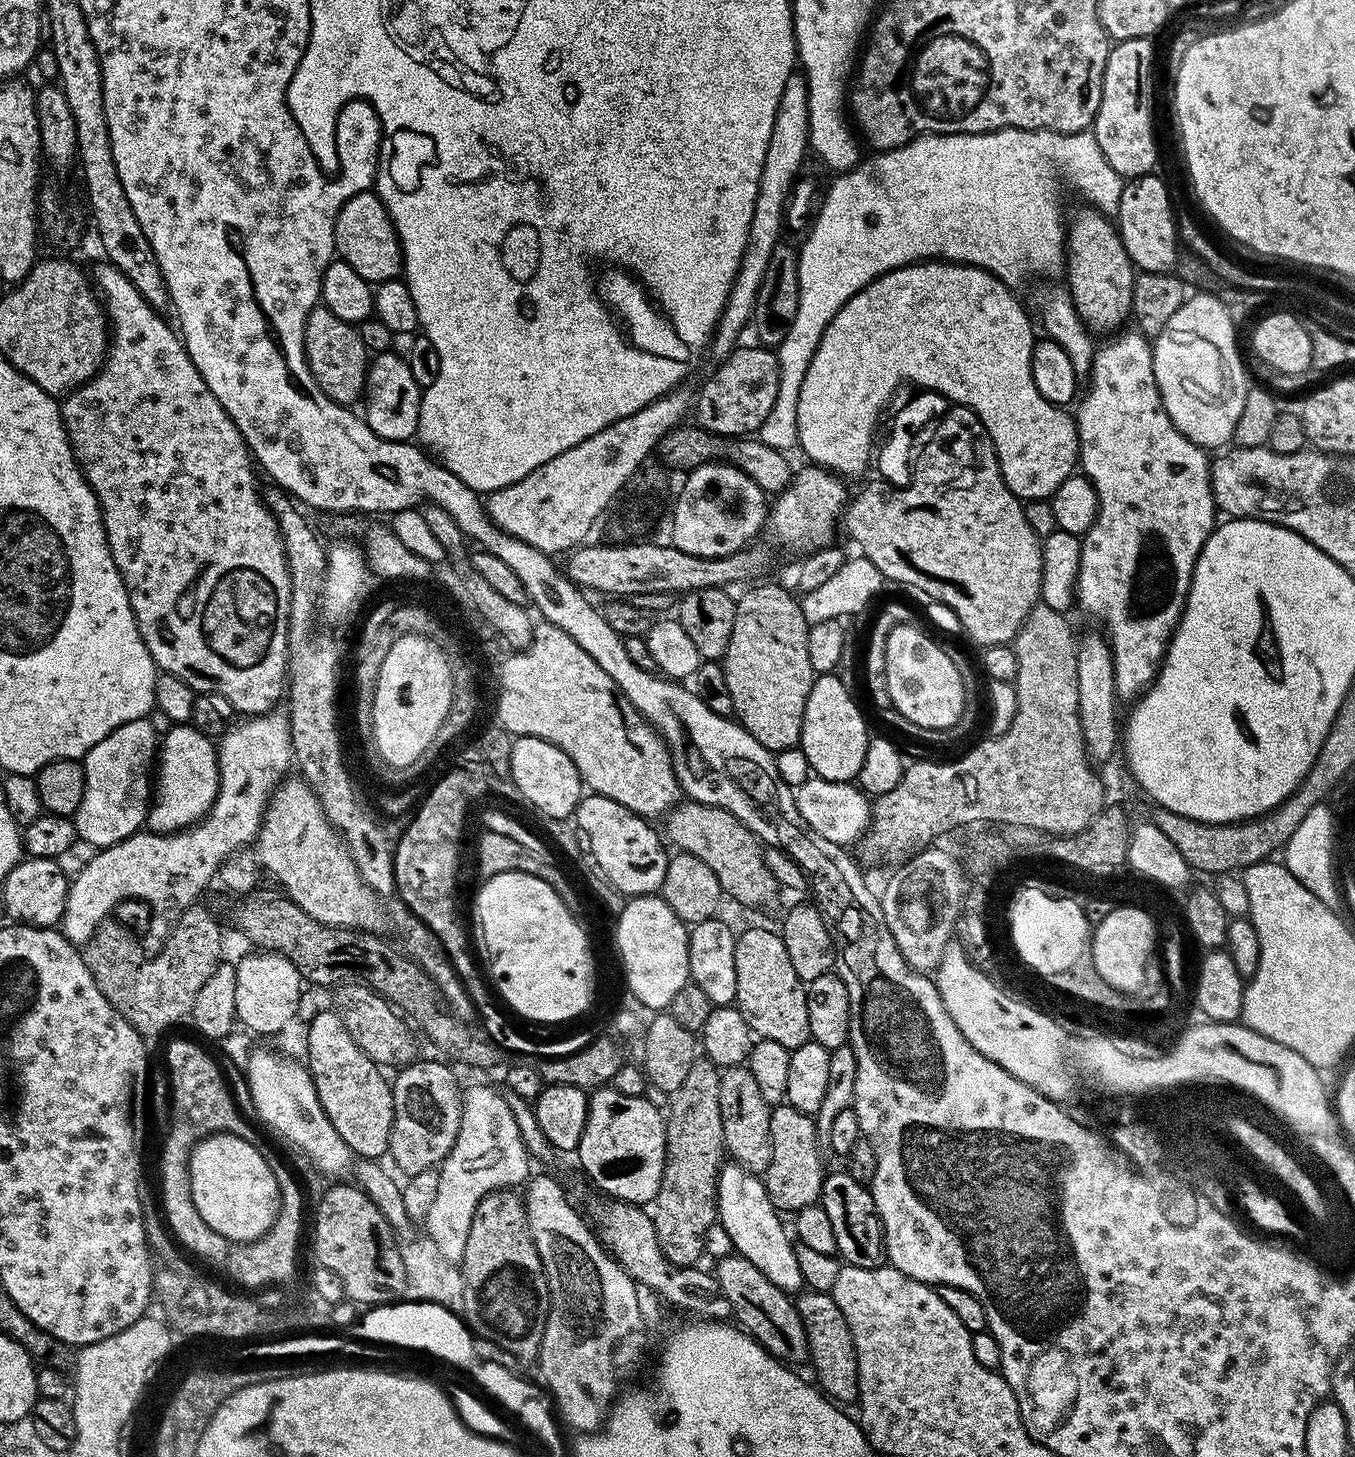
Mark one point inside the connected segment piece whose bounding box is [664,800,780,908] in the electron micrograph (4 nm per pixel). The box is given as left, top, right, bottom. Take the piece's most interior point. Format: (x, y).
(713, 835)

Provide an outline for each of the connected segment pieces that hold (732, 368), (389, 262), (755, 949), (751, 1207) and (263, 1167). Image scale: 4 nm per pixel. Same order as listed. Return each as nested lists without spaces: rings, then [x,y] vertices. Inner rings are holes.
[[[758,344],[754,346],[739,345],[724,361],[719,363],[718,371],[705,382],[700,394],[697,393],[694,404],[695,423],[715,436],[732,438],[755,433],[769,416],[774,402],[777,400],[777,388],[780,385],[779,357],[773,349]]]
[[[353,191],[338,214],[334,238],[339,259],[354,266],[354,270],[358,270],[358,274],[362,274],[362,278],[366,278],[369,284],[375,286],[401,275],[404,255],[400,249],[400,239],[386,206],[375,191]]]
[[[750,926],[744,933],[737,935],[736,949],[734,950],[736,969],[738,970],[738,990],[736,991],[735,1007],[746,1018],[748,1027],[757,1037],[773,1040],[789,1050],[801,1048],[803,1044],[812,1040],[810,1034],[810,1010],[806,1008],[808,994],[804,981],[794,974],[794,966],[790,963],[790,954],[786,954],[784,938],[779,931],[768,928]]]
[[[735,1162],[725,1163],[721,1167],[720,1181],[716,1187],[716,1211],[718,1223],[724,1227],[726,1234],[730,1234],[733,1249],[754,1262],[754,1266],[758,1266],[758,1270],[762,1270],[762,1274],[774,1282],[774,1286],[789,1294],[799,1293],[805,1287],[793,1237],[790,1232],[788,1237],[788,1232],[780,1221],[783,1220],[781,1213],[772,1205],[763,1179],[757,1173],[748,1172]]]
[[[217,1132],[201,1140],[192,1149],[188,1157],[188,1177],[192,1187],[194,1206],[198,1214],[219,1234],[229,1242],[251,1242],[265,1236],[270,1226],[276,1221],[276,1213],[280,1211],[280,1184],[276,1181],[273,1165],[256,1149],[257,1145],[250,1140],[243,1140],[229,1132]]]

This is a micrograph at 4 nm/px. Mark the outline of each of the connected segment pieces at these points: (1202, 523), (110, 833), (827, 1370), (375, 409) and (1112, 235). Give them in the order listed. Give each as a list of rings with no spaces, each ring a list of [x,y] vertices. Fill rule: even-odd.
[[[1139,330],[1128,331],[1121,331],[1119,335],[1112,338],[1117,338],[1117,340],[1110,341],[1105,348],[1100,346],[1095,349],[1090,375],[1092,385],[1089,386],[1088,394],[1081,402],[1080,409],[1074,412],[1077,426],[1078,462],[1083,475],[1093,485],[1098,499],[1096,520],[1089,531],[1083,534],[1080,542],[1080,573],[1076,579],[1074,592],[1079,604],[1081,602],[1084,609],[1106,624],[1104,632],[1112,651],[1116,691],[1123,699],[1136,694],[1138,696],[1155,679],[1167,646],[1175,633],[1176,625],[1179,624],[1180,616],[1184,612],[1184,601],[1187,600],[1188,591],[1192,585],[1196,558],[1208,541],[1208,535],[1214,531],[1214,525],[1217,523],[1216,516],[1218,517],[1216,500],[1212,497],[1212,470],[1209,453],[1205,449],[1199,448],[1194,442],[1187,440],[1174,426],[1174,422],[1170,422],[1154,378],[1153,341]]]
[[[148,718],[143,720],[131,720],[122,726],[118,726],[109,736],[102,738],[102,742],[95,744],[82,758],[84,765],[84,797],[80,803],[79,810],[74,813],[74,821],[77,837],[79,837],[81,841],[84,839],[86,843],[93,844],[93,849],[99,850],[101,848],[109,848],[112,844],[119,844],[120,841],[125,840],[127,836],[132,836],[145,827],[148,818],[148,809],[150,807],[150,776],[148,780],[148,771],[150,771],[151,768],[153,771],[154,761],[158,756],[158,732],[156,736],[156,728],[150,721],[151,719]]]
[[[811,1290],[805,1291],[799,1299],[795,1301],[795,1305],[800,1311],[802,1326],[806,1330],[808,1339],[806,1352],[809,1357],[812,1355],[812,1364],[816,1367],[815,1383],[819,1391],[841,1405],[848,1404],[851,1400],[853,1403],[860,1395],[858,1354],[854,1346],[854,1338],[850,1334],[850,1326],[842,1310],[838,1310],[838,1302],[834,1302],[834,1298],[829,1293]]]
[[[384,352],[377,360],[375,357],[371,361],[362,416],[375,436],[383,440],[411,441],[420,426],[421,399],[422,384],[416,381],[411,366],[402,357],[395,356],[392,352]]]
[[[1091,206],[1083,207],[1070,216],[1066,228],[1066,288],[1089,333],[1115,333],[1123,329],[1132,316],[1132,295],[1138,272],[1126,254],[1117,225],[1103,212]]]

